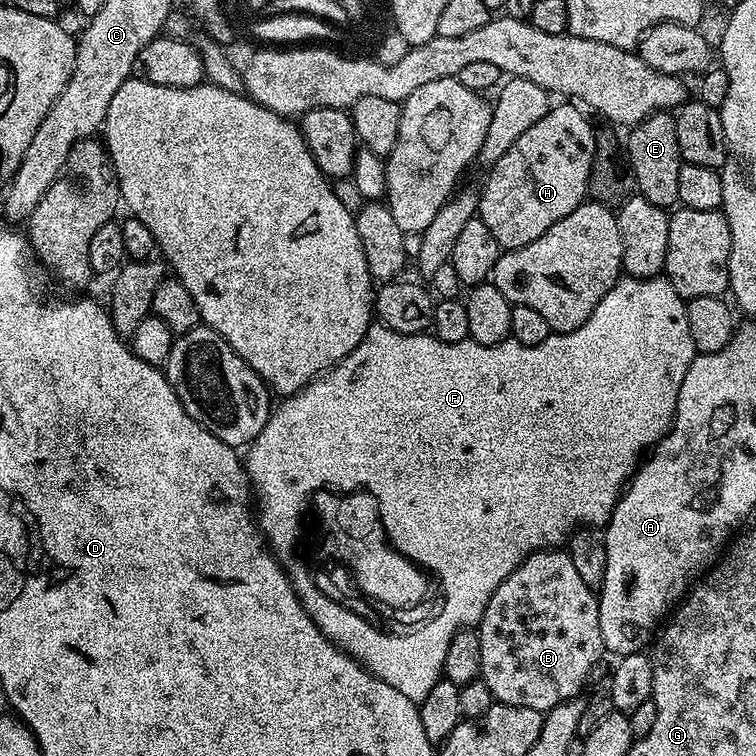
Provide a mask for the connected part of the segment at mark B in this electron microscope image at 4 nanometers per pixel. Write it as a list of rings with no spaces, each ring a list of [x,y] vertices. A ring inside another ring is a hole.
[[[567,551],[531,552],[490,594],[486,610],[478,625],[482,646],[479,679],[490,686],[493,701],[510,706],[530,706],[530,710],[547,713],[554,706],[581,695],[592,667],[605,655],[602,630],[598,626],[600,602],[597,593],[578,574]]]

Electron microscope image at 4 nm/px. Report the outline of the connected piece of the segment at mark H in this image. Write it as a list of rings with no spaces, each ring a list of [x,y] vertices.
[[[560,103],[564,104],[552,106],[544,117],[510,146],[502,158],[498,158],[487,173],[489,176],[484,188],[479,189],[478,219],[486,222],[486,227],[490,229],[490,234],[494,234],[501,249],[521,248],[534,242],[534,238],[542,238],[542,234],[546,234],[546,230],[550,230],[554,222],[566,218],[566,214],[585,203],[588,196],[589,174],[598,138],[575,103]]]

